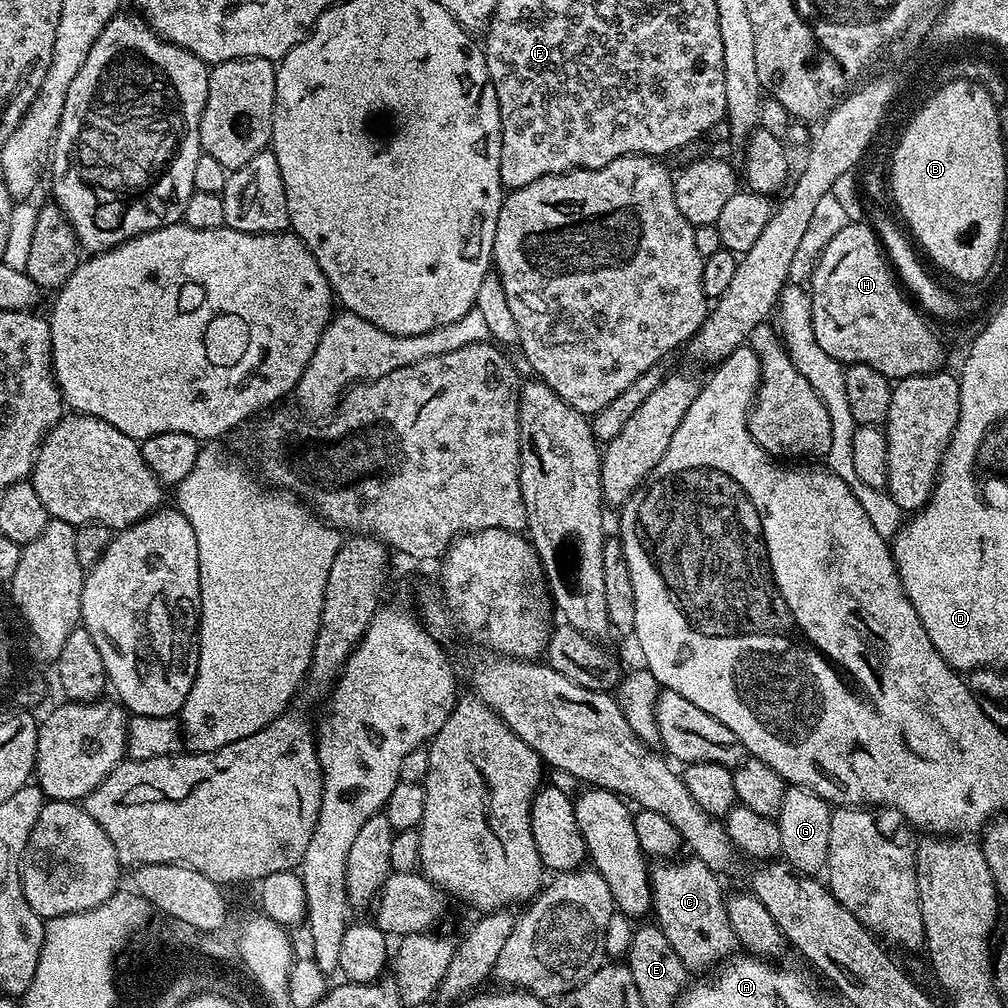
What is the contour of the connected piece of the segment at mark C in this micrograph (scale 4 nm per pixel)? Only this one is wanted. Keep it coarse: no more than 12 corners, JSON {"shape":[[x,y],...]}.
{"shape":[[651,869],[654,920],[689,970],[738,948],[721,877]]}

